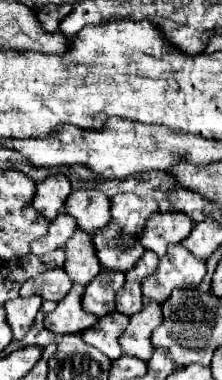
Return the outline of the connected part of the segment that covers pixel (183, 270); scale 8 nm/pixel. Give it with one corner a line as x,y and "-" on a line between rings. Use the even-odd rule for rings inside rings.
178,243
168,247
156,271
142,281
142,293
156,303
164,303
174,289
196,289
204,275
206,263

